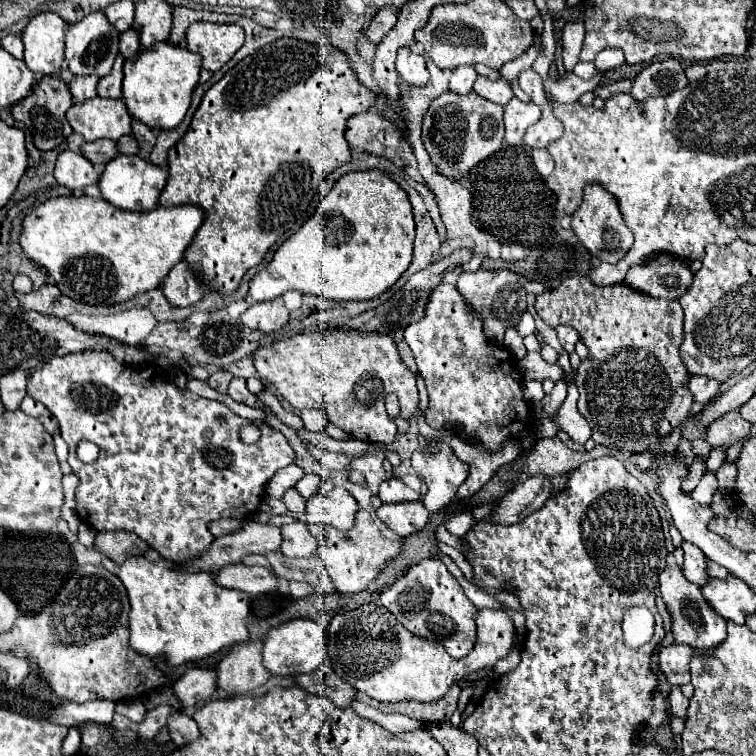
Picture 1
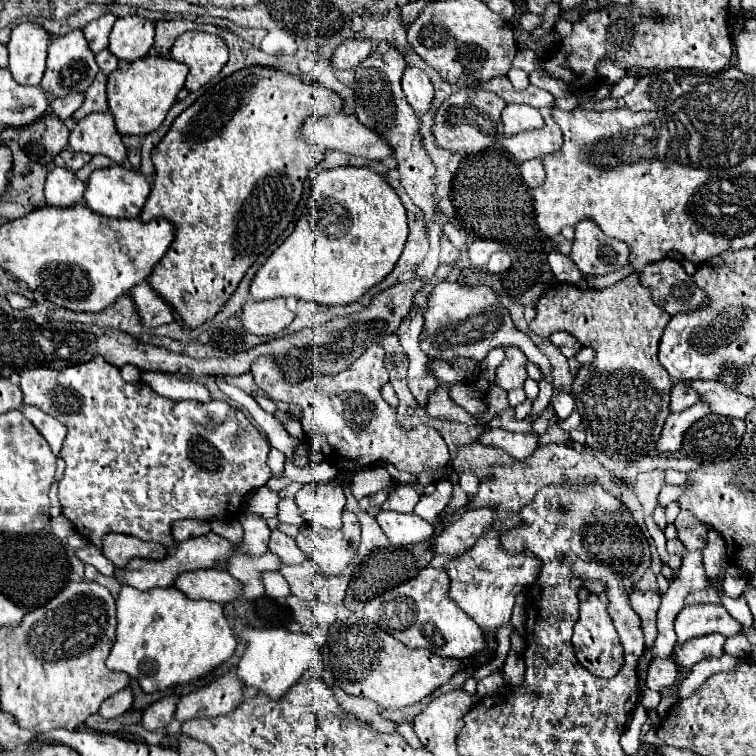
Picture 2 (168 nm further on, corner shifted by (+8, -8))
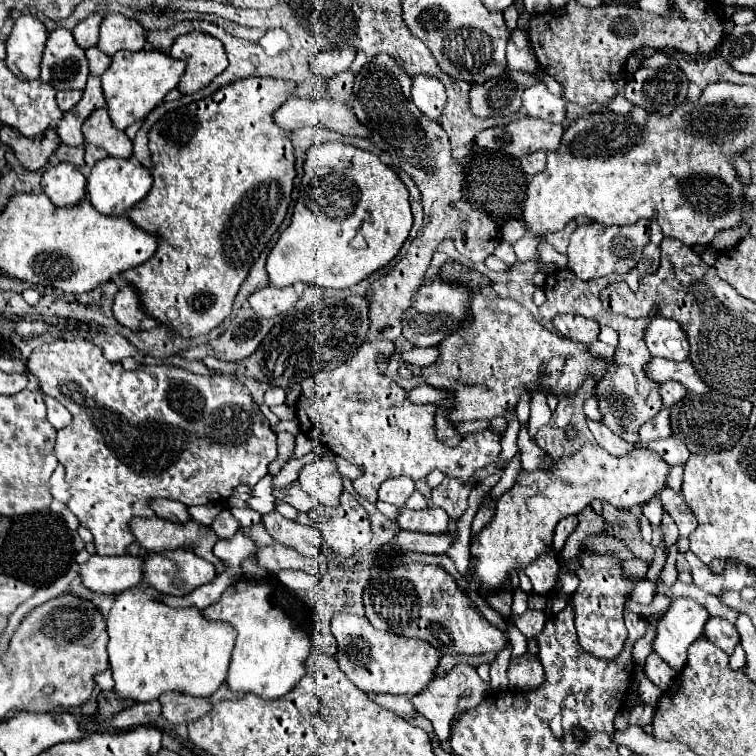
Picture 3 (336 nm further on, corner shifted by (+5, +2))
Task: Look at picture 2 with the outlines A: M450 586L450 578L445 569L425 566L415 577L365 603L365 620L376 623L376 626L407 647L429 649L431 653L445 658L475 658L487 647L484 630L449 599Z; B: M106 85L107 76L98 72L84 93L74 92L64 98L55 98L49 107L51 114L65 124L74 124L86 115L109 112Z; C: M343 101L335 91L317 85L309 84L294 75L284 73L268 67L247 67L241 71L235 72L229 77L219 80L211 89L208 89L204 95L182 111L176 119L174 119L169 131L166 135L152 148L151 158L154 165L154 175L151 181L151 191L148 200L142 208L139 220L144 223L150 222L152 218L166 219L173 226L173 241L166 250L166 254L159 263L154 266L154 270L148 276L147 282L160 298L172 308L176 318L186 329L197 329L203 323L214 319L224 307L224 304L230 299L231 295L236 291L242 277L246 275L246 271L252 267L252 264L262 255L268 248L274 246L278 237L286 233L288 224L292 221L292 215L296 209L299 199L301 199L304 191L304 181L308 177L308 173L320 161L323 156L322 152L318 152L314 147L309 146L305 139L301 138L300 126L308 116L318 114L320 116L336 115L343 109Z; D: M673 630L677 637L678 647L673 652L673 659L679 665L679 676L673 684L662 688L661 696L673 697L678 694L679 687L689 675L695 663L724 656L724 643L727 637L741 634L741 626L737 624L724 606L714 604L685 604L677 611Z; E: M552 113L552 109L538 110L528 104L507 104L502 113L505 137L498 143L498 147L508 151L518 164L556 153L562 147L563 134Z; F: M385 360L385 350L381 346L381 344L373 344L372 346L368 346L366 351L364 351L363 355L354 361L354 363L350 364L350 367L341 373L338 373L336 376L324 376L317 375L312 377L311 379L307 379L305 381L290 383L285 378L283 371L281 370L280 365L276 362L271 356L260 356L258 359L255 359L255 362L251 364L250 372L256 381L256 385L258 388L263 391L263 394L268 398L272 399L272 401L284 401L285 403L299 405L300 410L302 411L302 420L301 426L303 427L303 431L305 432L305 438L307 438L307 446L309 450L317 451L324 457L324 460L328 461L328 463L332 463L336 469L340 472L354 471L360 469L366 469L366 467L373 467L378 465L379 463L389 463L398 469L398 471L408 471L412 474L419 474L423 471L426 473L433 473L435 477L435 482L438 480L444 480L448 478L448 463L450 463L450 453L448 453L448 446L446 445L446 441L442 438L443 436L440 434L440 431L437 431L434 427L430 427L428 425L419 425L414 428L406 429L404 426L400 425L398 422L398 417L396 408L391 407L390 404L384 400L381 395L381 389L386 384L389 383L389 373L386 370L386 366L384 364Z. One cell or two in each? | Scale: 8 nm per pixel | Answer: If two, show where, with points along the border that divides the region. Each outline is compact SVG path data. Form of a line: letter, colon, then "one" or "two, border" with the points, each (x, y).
A: one
B: two, border (84, 93), (81, 105), (71, 115), (71, 122)
C: one
D: two, border (727, 636), (721, 633), (708, 633), (690, 638), (678, 645)
E: two, border (541, 110), (540, 114), (544, 121), (543, 126), (538, 129), (521, 130), (505, 136)
F: one

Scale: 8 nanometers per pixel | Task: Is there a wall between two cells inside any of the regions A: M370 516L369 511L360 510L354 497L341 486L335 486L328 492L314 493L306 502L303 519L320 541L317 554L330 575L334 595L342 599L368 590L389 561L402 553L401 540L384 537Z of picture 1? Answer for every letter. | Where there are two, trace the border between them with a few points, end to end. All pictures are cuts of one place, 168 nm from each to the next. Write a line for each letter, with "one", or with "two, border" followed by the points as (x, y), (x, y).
A: two, border (359, 509), (355, 513), (352, 526), (348, 529), (339, 529), (315, 523), (309, 524)

